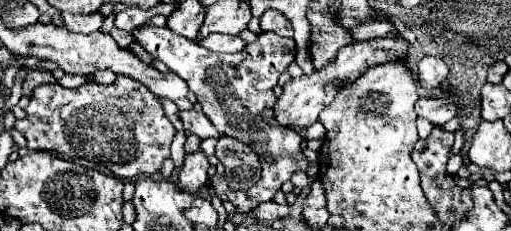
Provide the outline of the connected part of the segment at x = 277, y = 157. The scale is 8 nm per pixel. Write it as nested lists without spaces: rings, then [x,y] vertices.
[[[139,26],[133,30],[137,42],[155,58],[161,60],[171,72],[181,76],[189,90],[197,96],[197,100],[203,106],[205,116],[215,124],[215,128],[231,138],[237,138],[245,144],[249,144],[261,162],[261,178],[259,182],[249,190],[231,190],[227,182],[221,176],[215,176],[211,180],[211,188],[221,200],[229,200],[233,206],[239,208],[239,212],[253,212],[259,204],[271,200],[275,192],[287,182],[297,170],[307,172],[309,160],[305,158],[301,150],[301,136],[293,130],[271,126],[263,120],[263,114],[267,108],[273,108],[277,104],[277,96],[273,88],[277,86],[279,76],[289,68],[289,64],[295,60],[295,40],[283,38],[277,34],[259,34],[255,42],[247,44],[243,52],[237,54],[217,54],[211,52],[199,42],[187,40],[179,34],[175,34],[169,28],[155,28],[155,26]]]

